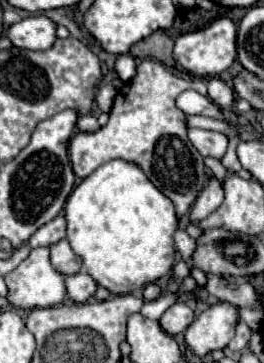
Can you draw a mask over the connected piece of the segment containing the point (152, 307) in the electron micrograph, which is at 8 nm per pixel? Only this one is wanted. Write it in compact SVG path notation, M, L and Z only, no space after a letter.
M169 293L165 297L145 301L145 305L141 309L141 315L145 315L147 319L159 319L167 311L167 307L171 307L175 301L177 301L177 293Z

